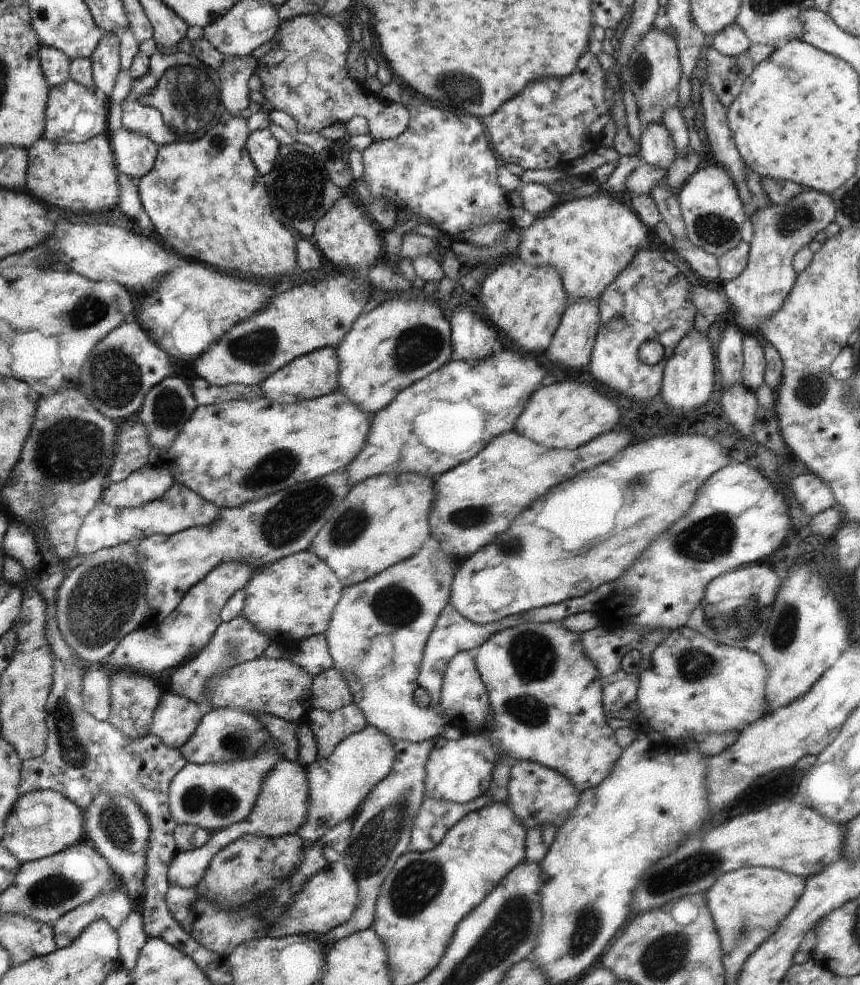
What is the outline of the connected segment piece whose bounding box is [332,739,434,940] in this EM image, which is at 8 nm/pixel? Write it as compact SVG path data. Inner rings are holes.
M434 740L422 741L418 743L408 741L395 741L393 743L396 758L390 774L383 778L364 799L356 812L356 822L352 828L352 842L343 854L342 863L356 878L358 888L360 888L360 898L362 904L354 910L352 918L346 920L344 924L336 926L332 930L334 940L346 938L354 932L360 932L370 928L375 915L375 902L382 882L386 880L388 872L394 868L396 860L404 853L412 851L412 824L414 818L418 816L418 810L424 802L426 795L426 763L428 756L434 746Z

